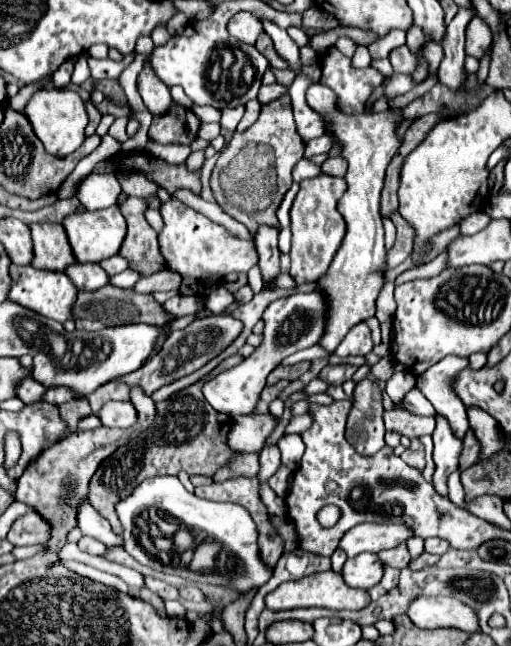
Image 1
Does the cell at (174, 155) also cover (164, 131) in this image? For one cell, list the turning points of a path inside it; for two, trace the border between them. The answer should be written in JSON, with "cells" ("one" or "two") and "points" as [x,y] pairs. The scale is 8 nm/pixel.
{"cells":"two","points":[[148,139],[151,139],[154,143],[164,145],[176,144],[185,145],[189,147]]}

